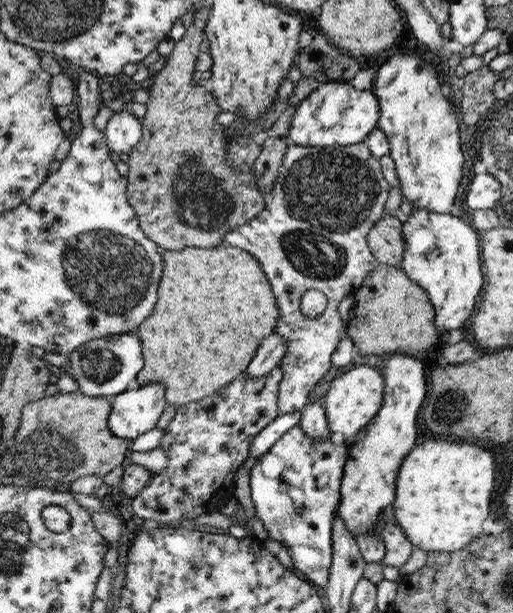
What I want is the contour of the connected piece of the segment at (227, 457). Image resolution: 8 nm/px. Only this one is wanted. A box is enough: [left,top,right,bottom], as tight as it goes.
[134,365,282,527]

